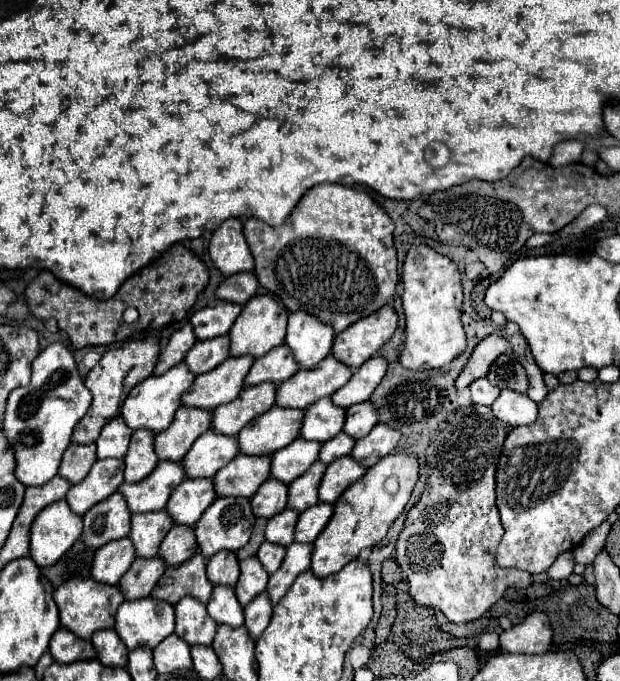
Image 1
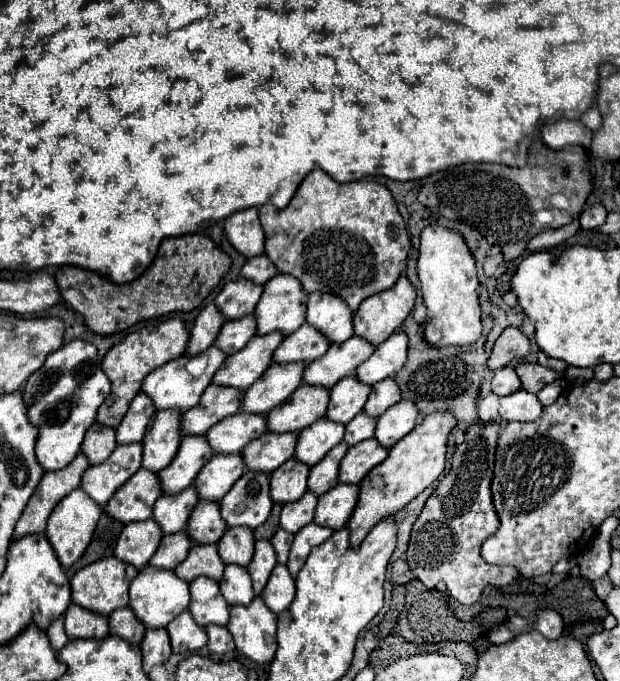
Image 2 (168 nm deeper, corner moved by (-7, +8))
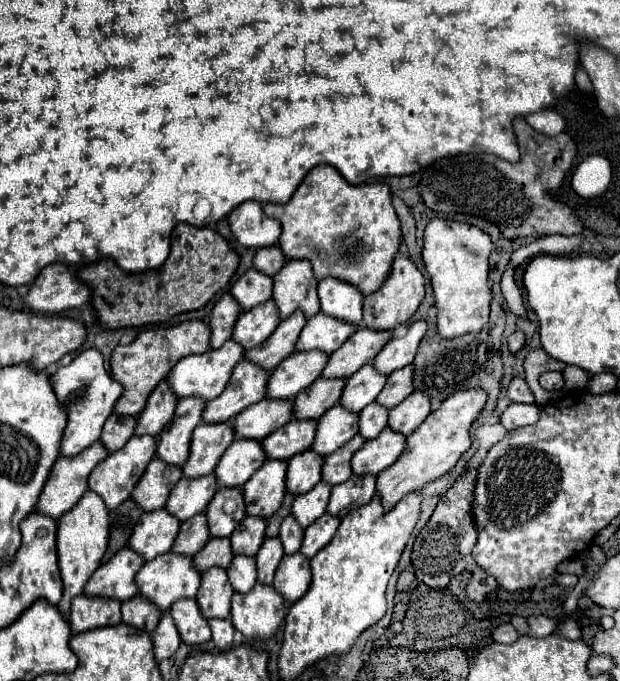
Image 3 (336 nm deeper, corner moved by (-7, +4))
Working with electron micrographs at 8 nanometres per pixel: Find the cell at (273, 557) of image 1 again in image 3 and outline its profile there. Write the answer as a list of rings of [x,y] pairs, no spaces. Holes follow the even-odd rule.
[[[287,515],[285,521],[281,523],[281,533],[279,533],[279,539],[281,539],[283,549],[285,549],[287,555],[289,555],[289,553],[295,553],[295,551],[301,549],[303,533],[305,533],[303,527],[301,527],[291,515]]]

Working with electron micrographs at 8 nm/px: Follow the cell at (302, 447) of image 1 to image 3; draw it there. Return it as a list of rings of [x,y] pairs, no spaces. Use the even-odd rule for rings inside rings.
[[[337,403],[319,419],[315,443],[311,449],[319,455],[331,455],[347,441],[351,441],[357,433],[359,433],[359,413],[351,413],[349,409],[343,409]]]

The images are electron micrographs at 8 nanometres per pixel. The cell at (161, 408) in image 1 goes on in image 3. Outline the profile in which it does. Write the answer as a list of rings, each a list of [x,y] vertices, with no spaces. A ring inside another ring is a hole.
[[[229,339],[219,349],[209,349],[203,355],[183,357],[183,361],[179,361],[175,365],[175,369],[171,369],[167,381],[169,381],[169,385],[171,385],[171,389],[175,391],[177,397],[195,397],[195,395],[199,395],[199,397],[205,397],[207,401],[211,401],[227,387],[227,381],[231,377],[231,369],[241,361],[243,353],[245,353],[245,349],[237,341]]]

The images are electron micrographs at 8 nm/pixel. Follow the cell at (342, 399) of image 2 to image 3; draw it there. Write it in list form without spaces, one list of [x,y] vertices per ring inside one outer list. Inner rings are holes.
[[[367,363],[347,379],[347,385],[343,389],[339,403],[359,413],[365,405],[377,399],[379,391],[385,387],[385,381],[387,381],[387,375],[381,375],[379,371],[373,369],[373,363]]]

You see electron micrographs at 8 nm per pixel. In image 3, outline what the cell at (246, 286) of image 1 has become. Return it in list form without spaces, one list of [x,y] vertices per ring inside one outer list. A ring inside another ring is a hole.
[[[273,245],[273,247],[267,247],[267,249],[257,249],[255,253],[255,259],[253,259],[253,267],[257,271],[263,271],[267,275],[275,275],[279,273],[279,269],[285,265],[285,257],[283,257],[283,251],[279,249],[279,245]]]

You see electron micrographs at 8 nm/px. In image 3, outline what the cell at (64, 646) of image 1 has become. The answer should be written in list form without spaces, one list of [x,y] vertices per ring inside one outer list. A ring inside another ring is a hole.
[[[79,595],[71,603],[69,621],[71,621],[73,633],[117,625],[121,623],[121,603],[115,599]]]

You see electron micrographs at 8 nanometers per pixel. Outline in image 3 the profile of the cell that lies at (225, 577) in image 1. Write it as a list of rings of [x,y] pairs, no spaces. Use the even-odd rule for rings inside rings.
[[[245,517],[231,535],[231,547],[235,555],[255,555],[265,541],[267,521],[263,517]]]

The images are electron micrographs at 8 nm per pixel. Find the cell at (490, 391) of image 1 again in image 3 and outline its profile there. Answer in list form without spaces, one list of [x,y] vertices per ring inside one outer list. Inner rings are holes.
[[[515,377],[515,379],[511,381],[507,393],[509,393],[509,399],[511,399],[513,403],[535,403],[535,397],[533,397],[527,381],[521,379],[521,377]]]

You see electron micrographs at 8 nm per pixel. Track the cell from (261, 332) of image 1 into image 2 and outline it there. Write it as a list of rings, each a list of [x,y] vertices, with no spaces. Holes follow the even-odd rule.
[[[277,275],[267,285],[263,287],[263,295],[253,311],[255,321],[257,321],[257,335],[267,335],[267,333],[281,333],[281,335],[291,335],[305,323],[305,309],[307,309],[307,295],[301,291],[301,285],[295,277],[291,275]]]

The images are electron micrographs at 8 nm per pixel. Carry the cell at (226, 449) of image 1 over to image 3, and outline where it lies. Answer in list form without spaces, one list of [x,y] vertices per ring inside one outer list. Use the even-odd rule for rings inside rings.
[[[261,399],[235,417],[235,435],[241,439],[263,439],[291,419],[293,401]]]

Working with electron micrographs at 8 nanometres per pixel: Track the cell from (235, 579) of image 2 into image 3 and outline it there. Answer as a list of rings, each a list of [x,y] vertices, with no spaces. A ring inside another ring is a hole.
[[[235,557],[231,567],[227,569],[229,581],[235,591],[247,593],[257,583],[257,569],[255,569],[255,557]]]

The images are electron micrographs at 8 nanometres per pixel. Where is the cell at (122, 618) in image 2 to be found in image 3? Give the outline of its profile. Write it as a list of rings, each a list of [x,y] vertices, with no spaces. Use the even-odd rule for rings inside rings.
[[[135,595],[131,601],[121,605],[121,615],[123,615],[123,623],[135,625],[151,633],[155,631],[163,613],[159,613],[159,609],[155,609],[155,605],[151,605],[145,597]]]

